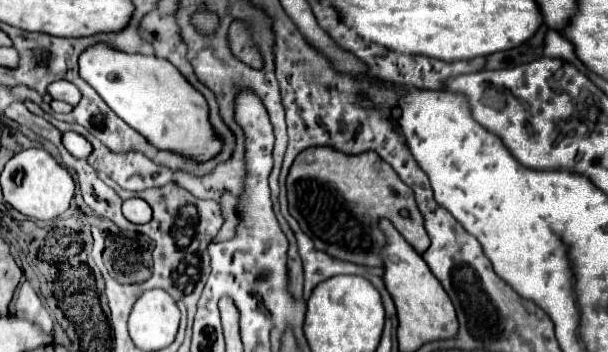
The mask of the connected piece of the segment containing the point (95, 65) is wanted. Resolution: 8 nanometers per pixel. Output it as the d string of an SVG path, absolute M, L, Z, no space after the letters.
M95 43L79 55L79 75L127 125L147 137L151 145L183 153L195 161L205 161L219 153L221 143L211 131L205 97L167 59L125 53L109 43Z

